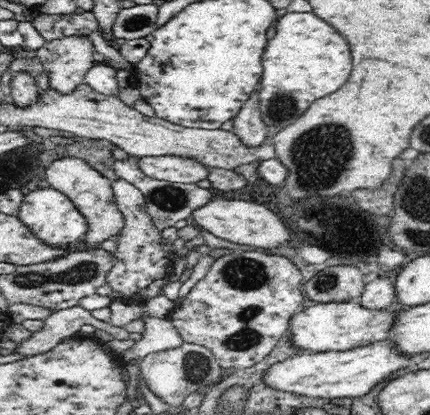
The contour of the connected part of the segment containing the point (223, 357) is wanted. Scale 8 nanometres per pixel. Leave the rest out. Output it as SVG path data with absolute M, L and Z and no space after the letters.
M239 251L217 258L207 274L199 280L171 312L169 319L184 343L208 349L222 370L250 368L266 359L282 337L288 334L290 318L304 302L302 273L286 256L258 251Z

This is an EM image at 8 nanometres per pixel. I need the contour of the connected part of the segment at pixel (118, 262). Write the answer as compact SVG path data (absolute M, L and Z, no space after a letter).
M120 178L112 181L111 185L118 209L124 215L124 228L114 237L117 251L114 253L114 266L108 272L106 282L112 290L120 294L123 302L144 304L162 294L164 286L169 283L175 257L172 244L167 246L163 242L161 231L154 226L148 214L144 193L136 185Z

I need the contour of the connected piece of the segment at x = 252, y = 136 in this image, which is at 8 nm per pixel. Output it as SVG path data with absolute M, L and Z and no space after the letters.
M254 90L233 118L233 134L238 136L242 144L250 148L256 148L269 142L267 139L268 126L263 121L258 101L257 90Z

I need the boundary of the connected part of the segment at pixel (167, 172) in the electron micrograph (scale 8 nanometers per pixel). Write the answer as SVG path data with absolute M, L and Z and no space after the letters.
M176 155L143 156L137 160L137 165L150 178L176 184L204 180L210 169L196 159Z

